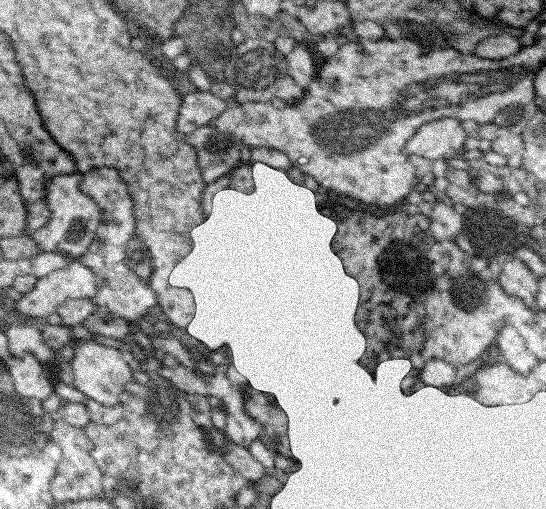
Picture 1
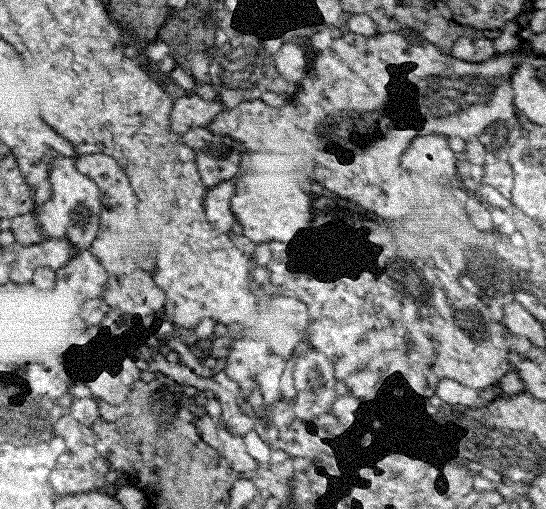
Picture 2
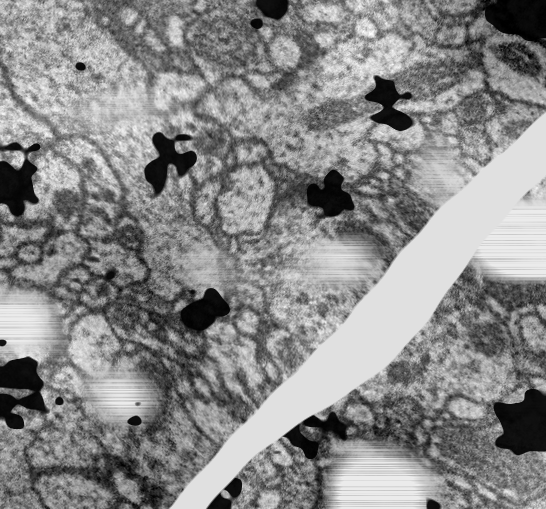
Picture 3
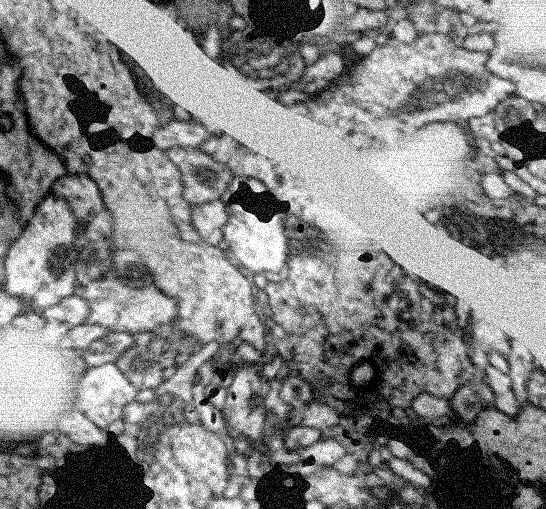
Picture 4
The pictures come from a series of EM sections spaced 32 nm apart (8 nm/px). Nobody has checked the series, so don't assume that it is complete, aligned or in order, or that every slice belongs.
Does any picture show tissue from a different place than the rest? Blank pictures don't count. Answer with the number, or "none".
none

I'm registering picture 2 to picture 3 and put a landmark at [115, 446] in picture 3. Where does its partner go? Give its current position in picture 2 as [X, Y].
[124, 463]

